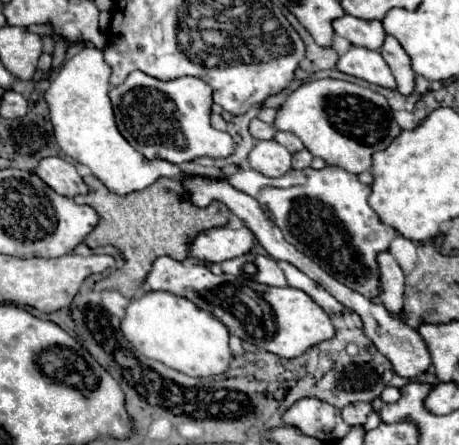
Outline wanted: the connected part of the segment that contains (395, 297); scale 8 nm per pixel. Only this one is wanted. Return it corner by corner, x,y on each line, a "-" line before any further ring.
390,252
378,254
378,264
382,270
380,300
388,312
400,314
404,302
404,272

